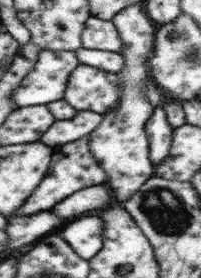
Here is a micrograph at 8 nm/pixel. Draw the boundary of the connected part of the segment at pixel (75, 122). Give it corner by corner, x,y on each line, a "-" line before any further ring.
78,111
68,120
55,120
51,128
39,139
43,145
57,149
70,142
75,142
93,133
102,115
89,111

